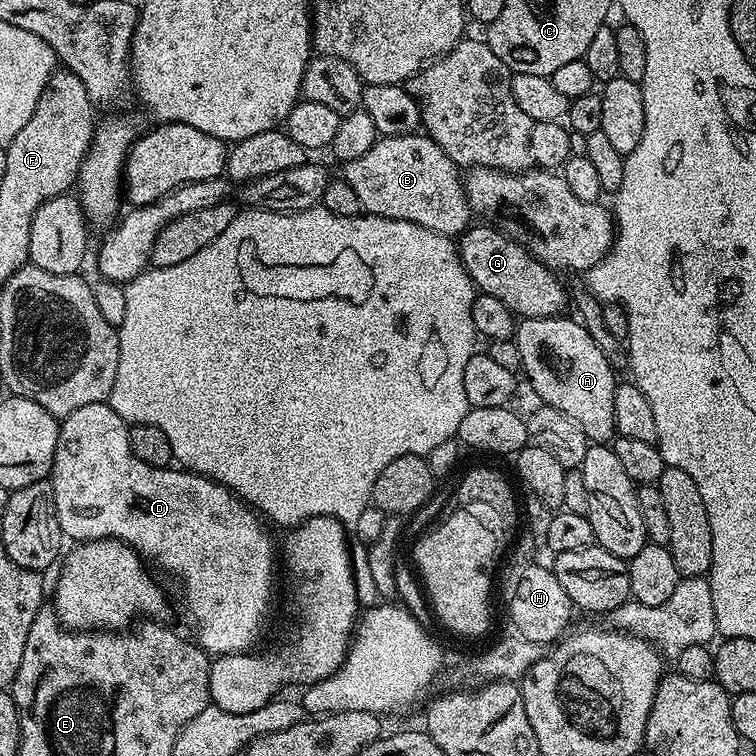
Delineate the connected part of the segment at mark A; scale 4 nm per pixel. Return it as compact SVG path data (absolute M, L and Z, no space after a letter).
M564 314L521 319L515 325L514 339L523 375L538 390L545 405L573 419L589 441L611 441L616 431L614 390L618 373L610 366L606 354L598 350L598 342L590 338L585 328Z

